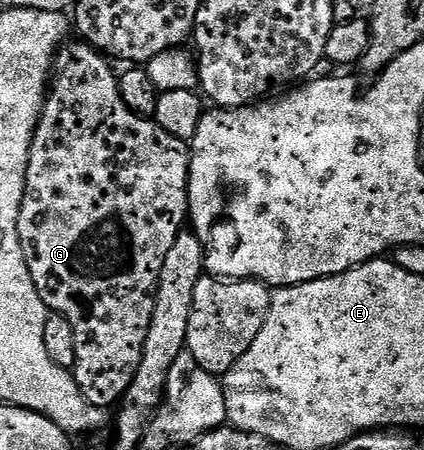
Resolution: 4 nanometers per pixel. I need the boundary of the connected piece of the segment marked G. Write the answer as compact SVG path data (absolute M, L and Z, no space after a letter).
M74 40L59 49L54 60L52 81L48 87L46 102L42 105L42 115L32 136L26 173L26 191L18 221L20 244L26 257L28 272L36 284L36 292L40 292L40 300L44 300L48 308L56 307L57 313L63 314L76 332L76 360L72 367L76 384L82 395L90 401L91 406L103 408L114 408L121 403L136 376L136 368L140 368L144 340L148 340L148 328L152 324L152 316L156 308L160 268L164 268L164 259L168 257L168 251L172 248L172 244L176 244L176 236L183 233L188 222L190 201L186 189L190 179L192 153L191 143L187 139L172 136L172 132L164 132L164 128L160 128L160 124L153 118L140 116L132 112L128 104L124 104L124 96L120 96L118 74L110 66L113 66L111 59L102 51L94 49L89 42Z

